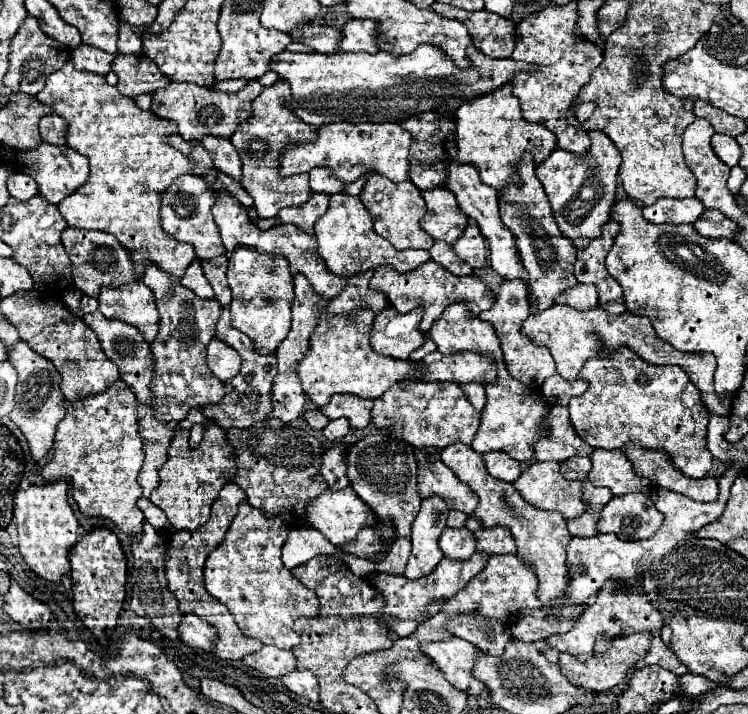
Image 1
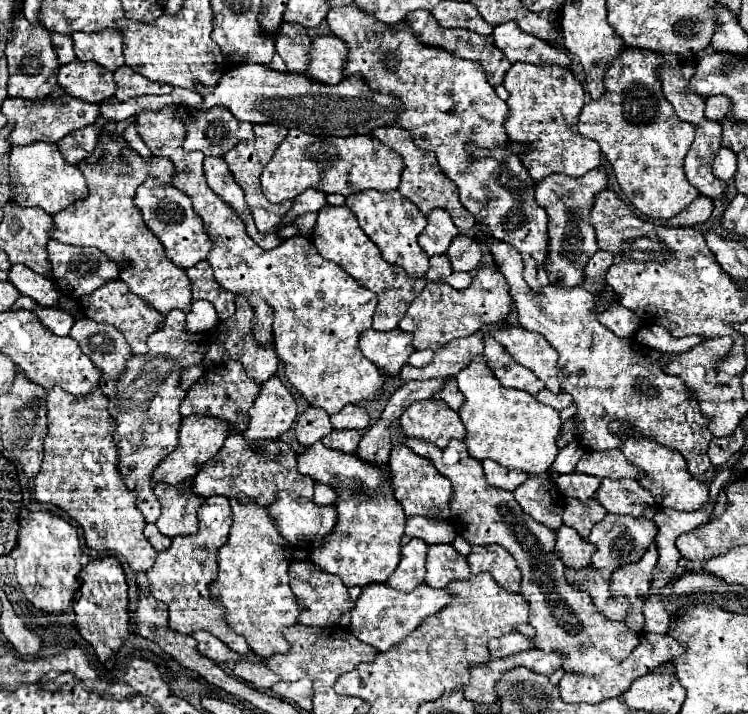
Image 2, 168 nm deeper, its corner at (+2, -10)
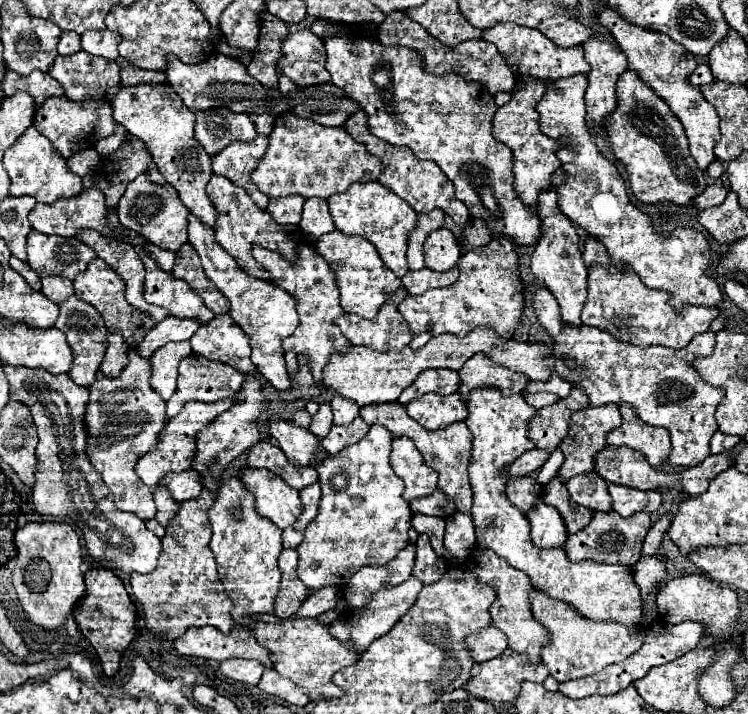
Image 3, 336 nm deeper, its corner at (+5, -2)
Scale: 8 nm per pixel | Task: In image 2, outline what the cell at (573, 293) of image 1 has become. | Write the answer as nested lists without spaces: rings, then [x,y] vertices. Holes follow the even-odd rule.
[[[490,238],[488,248],[494,262],[498,262],[498,270],[510,284],[510,296],[514,298],[520,326],[546,336],[560,354],[558,370],[566,374],[562,390],[568,392],[578,406],[580,446],[588,450],[618,448],[620,440],[608,430],[608,424],[618,420],[636,426],[646,438],[678,450],[686,458],[692,476],[704,474],[712,466],[708,458],[708,444],[712,440],[708,418],[700,412],[696,394],[688,390],[678,376],[664,372],[662,354],[640,348],[632,338],[618,338],[612,330],[602,326],[594,316],[594,296],[586,288],[558,288],[548,284],[544,290],[532,292],[522,278],[524,268],[520,254],[506,242],[496,242],[494,238]]]

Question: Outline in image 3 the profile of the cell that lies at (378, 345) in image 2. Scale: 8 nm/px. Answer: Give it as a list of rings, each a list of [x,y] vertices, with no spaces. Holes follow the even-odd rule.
[[[405,289],[395,292],[373,320],[365,320],[355,314],[345,314],[337,318],[337,326],[355,346],[367,346],[379,352],[403,350],[411,342],[411,334],[401,314],[397,312],[397,306],[407,294]]]

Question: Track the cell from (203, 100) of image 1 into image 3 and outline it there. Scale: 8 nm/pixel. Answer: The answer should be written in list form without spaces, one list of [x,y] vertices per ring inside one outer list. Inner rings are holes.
[[[209,108],[197,112],[195,140],[207,154],[217,154],[235,140],[251,142],[257,136],[255,124],[249,114],[235,114],[223,108]]]

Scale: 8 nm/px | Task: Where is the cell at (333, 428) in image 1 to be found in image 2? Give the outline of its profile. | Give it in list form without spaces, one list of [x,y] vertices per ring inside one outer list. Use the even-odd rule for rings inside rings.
[[[332,430],[328,436],[322,438],[322,444],[332,450],[354,454],[360,438],[362,438],[360,430]]]

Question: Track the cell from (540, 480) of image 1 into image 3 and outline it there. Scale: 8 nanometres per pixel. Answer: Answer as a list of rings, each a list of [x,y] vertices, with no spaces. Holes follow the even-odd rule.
[[[531,476],[513,478],[507,482],[507,498],[523,514],[527,514],[535,508],[535,502],[541,498],[541,494],[543,494],[543,486]]]

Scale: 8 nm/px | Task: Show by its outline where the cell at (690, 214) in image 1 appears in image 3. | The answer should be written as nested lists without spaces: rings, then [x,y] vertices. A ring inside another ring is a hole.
[[[717,184],[707,186],[699,196],[693,198],[693,206],[695,206],[697,210],[705,210],[705,208],[717,206],[717,204],[721,204],[721,202],[725,200],[727,192],[729,192],[727,186],[717,186]]]

